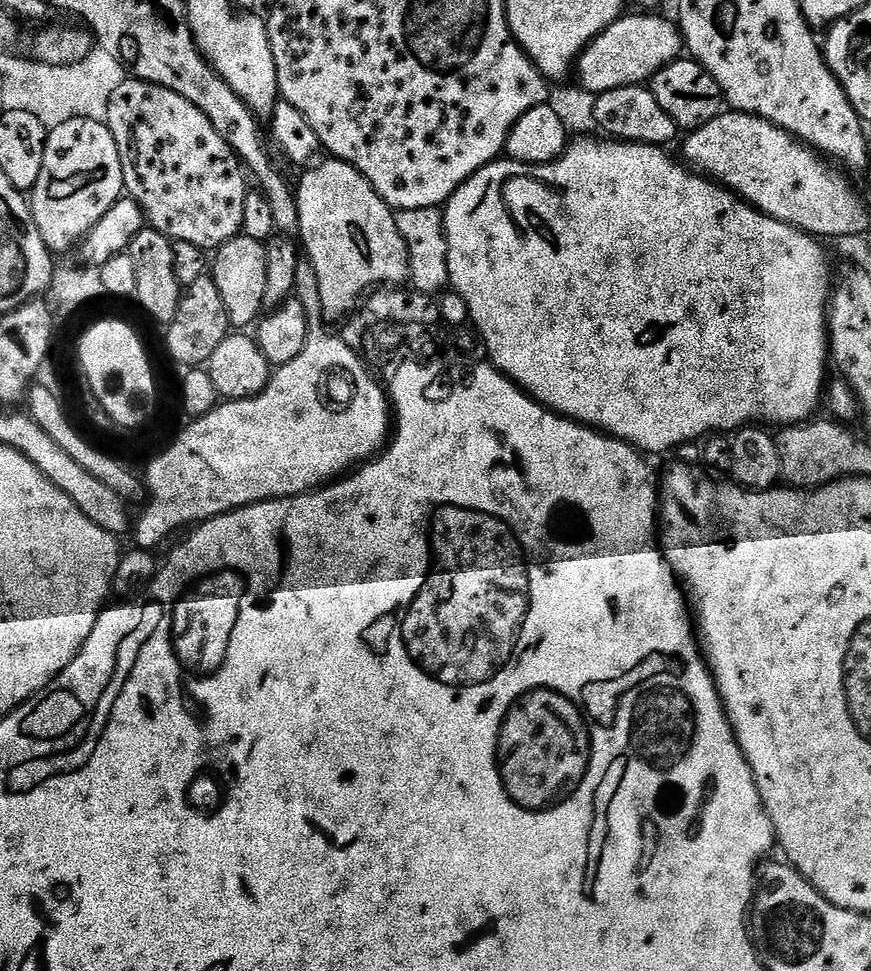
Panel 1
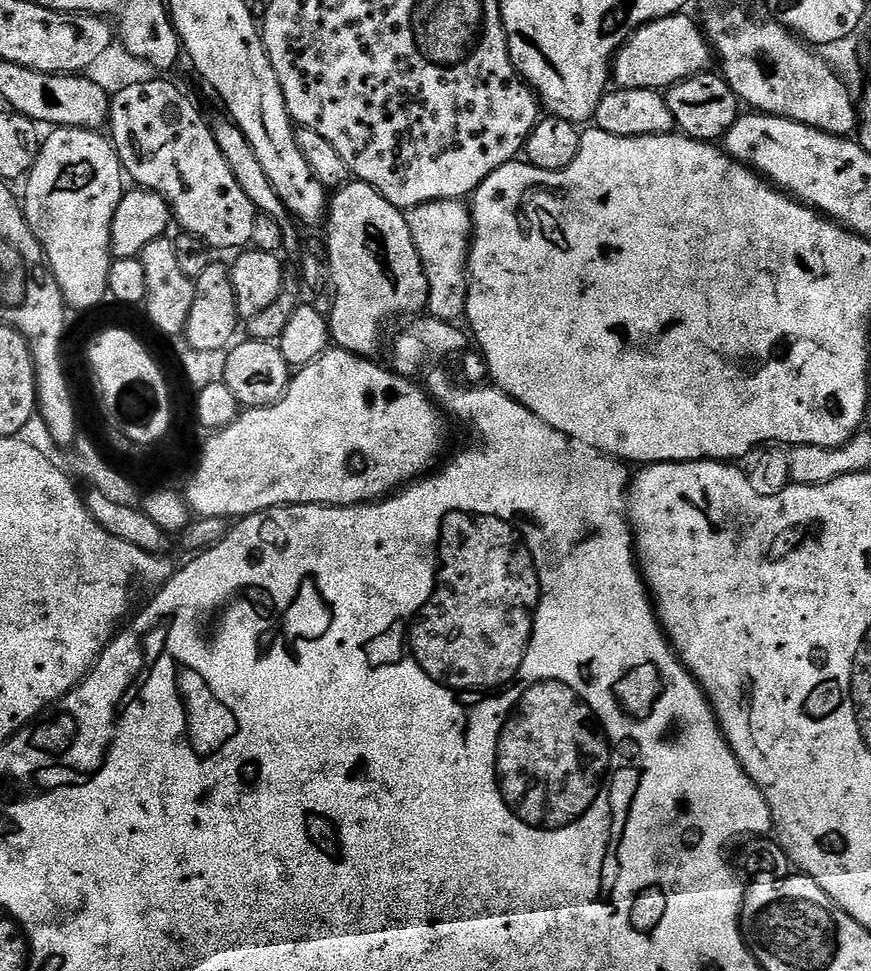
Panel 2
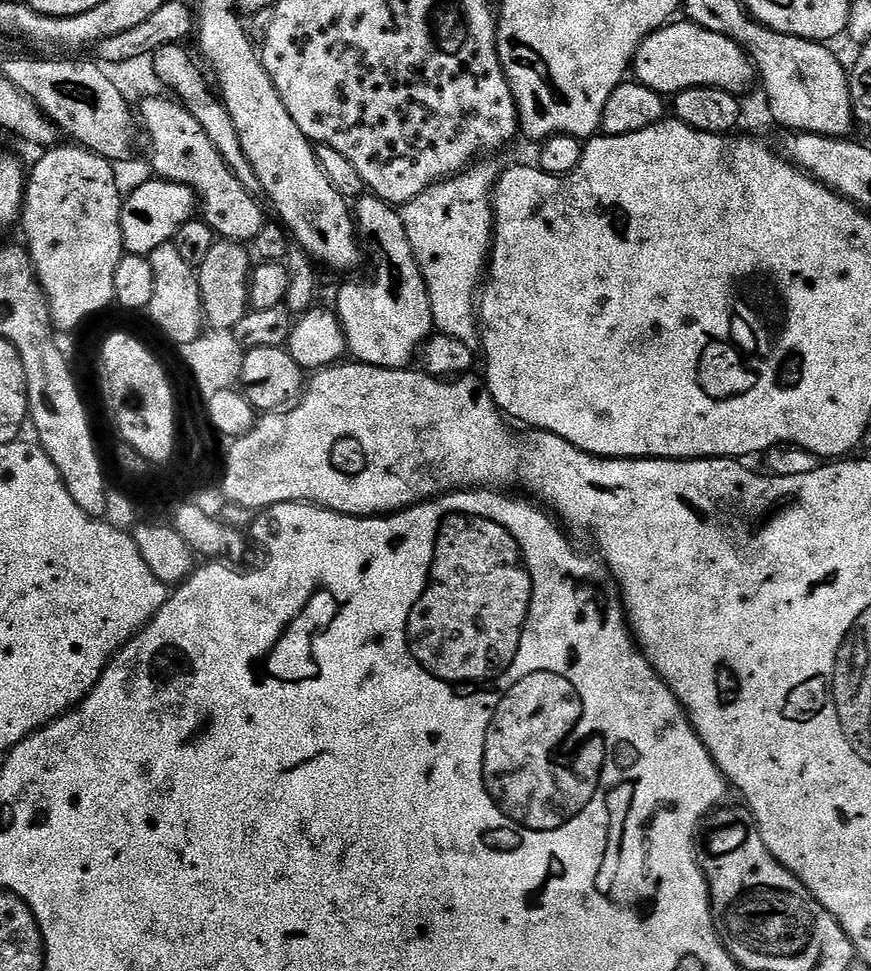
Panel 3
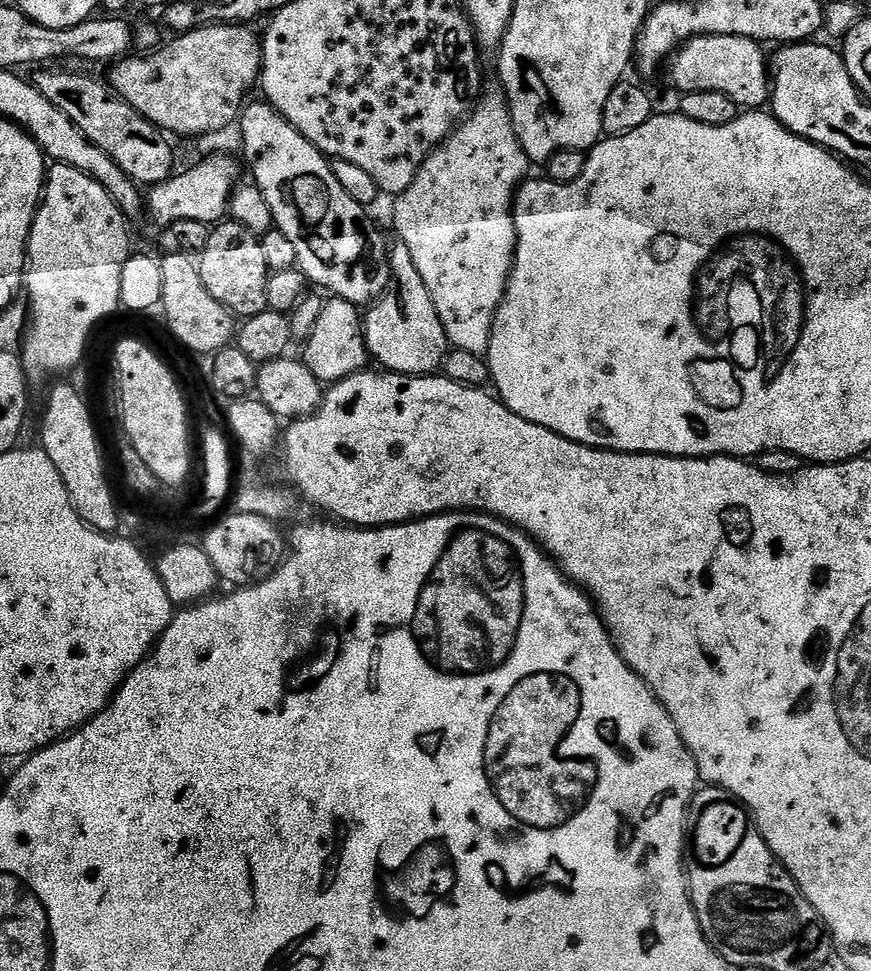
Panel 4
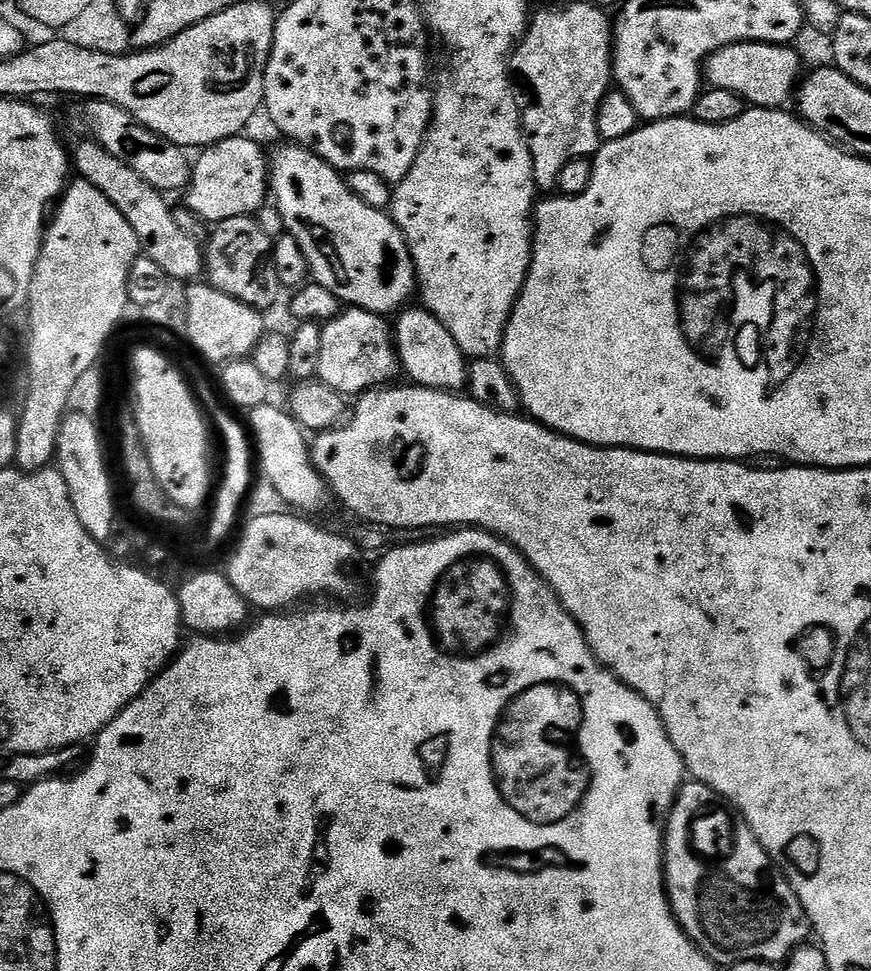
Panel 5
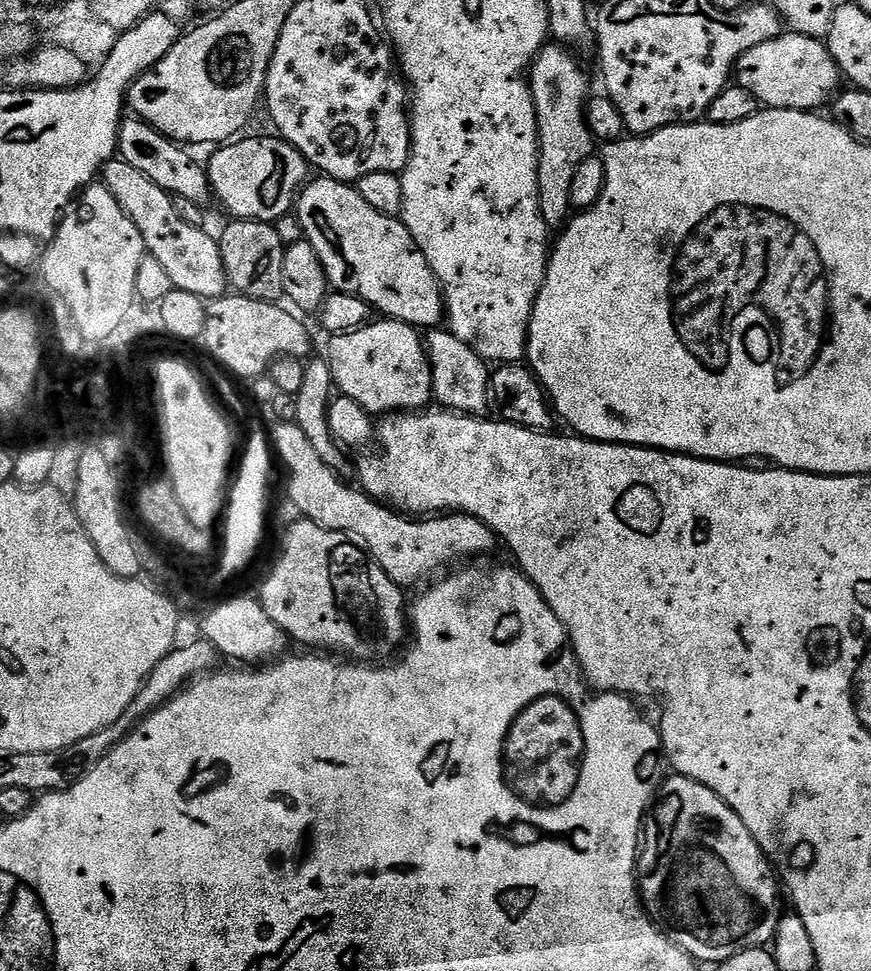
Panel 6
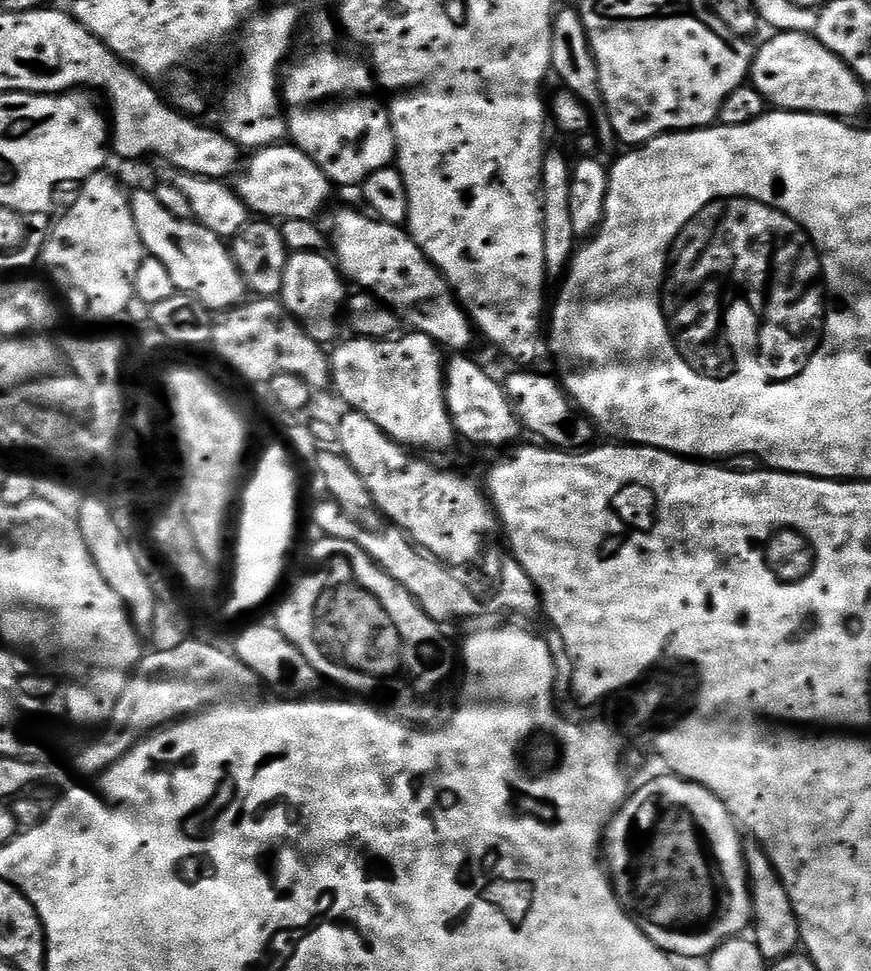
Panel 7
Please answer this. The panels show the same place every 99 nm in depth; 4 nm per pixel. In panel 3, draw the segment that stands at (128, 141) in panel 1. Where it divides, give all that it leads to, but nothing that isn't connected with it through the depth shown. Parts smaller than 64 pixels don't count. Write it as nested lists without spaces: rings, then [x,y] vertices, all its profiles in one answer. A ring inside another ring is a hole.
[[[164,94],[151,96],[138,104],[139,123],[142,128],[144,123],[148,131],[152,168],[156,171],[153,173],[161,180],[181,184],[195,192],[203,220],[216,231],[219,239],[234,240],[242,245],[254,242],[266,223],[257,197],[238,182],[190,110],[179,99],[167,100],[166,97]]]

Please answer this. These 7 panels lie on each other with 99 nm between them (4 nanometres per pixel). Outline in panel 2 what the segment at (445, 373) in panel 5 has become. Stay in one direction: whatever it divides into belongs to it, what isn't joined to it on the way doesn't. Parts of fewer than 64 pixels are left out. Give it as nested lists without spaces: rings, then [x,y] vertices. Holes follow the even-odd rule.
[[[353,179],[341,188],[335,189],[331,193],[328,211],[326,213],[326,225],[328,224],[328,256],[326,255],[326,280],[332,283],[332,309],[327,309],[326,319],[328,322],[328,334],[331,343],[337,348],[344,348],[348,352],[355,352],[361,358],[371,357],[372,351],[380,344],[380,327],[383,326],[384,320],[388,320],[391,316],[400,316],[403,312],[407,314],[420,314],[428,307],[428,279],[424,274],[424,267],[420,261],[418,250],[414,246],[414,238],[410,234],[410,226],[408,225],[408,217],[399,208],[395,208],[389,200],[382,198],[382,194],[378,190],[374,190],[374,186],[364,184],[360,180]]]

